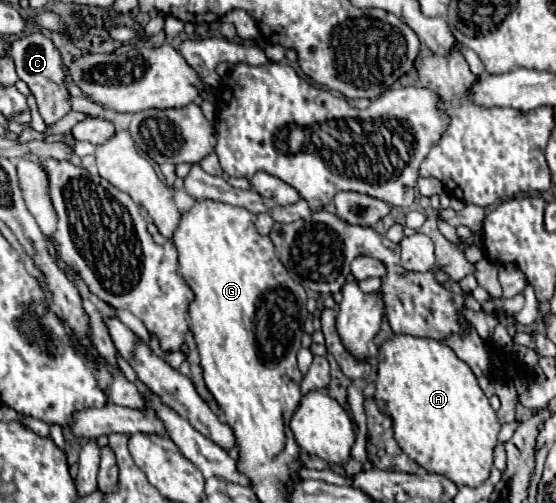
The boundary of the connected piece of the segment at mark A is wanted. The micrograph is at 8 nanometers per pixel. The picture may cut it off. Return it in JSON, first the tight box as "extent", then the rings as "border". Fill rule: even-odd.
{"extent":[375,335,501,487],"border":[[[393,335],[391,339],[387,339],[379,351],[377,351],[377,391],[375,391],[375,403],[379,407],[381,413],[389,415],[391,421],[393,421],[393,431],[395,431],[395,441],[399,443],[399,447],[403,449],[403,453],[413,459],[419,467],[423,467],[425,471],[431,471],[431,473],[441,473],[445,475],[447,479],[451,479],[453,483],[457,483],[459,487],[461,485],[469,485],[469,487],[477,487],[481,485],[487,477],[489,477],[489,469],[493,467],[493,447],[497,445],[497,433],[501,429],[499,421],[497,421],[497,415],[489,403],[489,399],[485,397],[485,393],[481,391],[481,387],[477,385],[477,379],[473,375],[473,371],[469,369],[469,365],[465,361],[461,361],[455,351],[451,347],[447,347],[445,343],[439,343],[435,339],[419,339],[419,337],[413,337],[413,335]]]}

